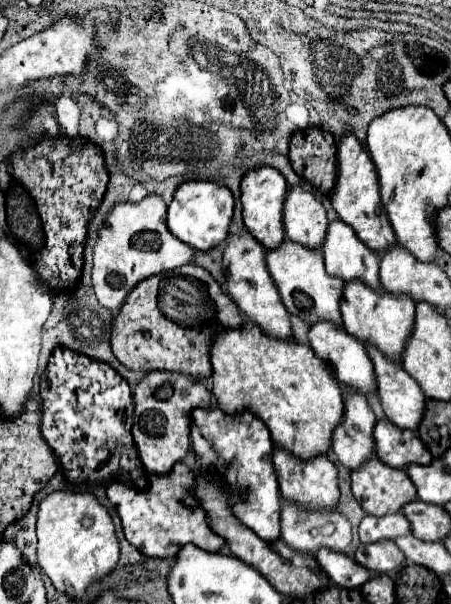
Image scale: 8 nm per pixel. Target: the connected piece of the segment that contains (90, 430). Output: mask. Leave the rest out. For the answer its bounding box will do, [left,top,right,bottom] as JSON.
[41,349,147,489]

